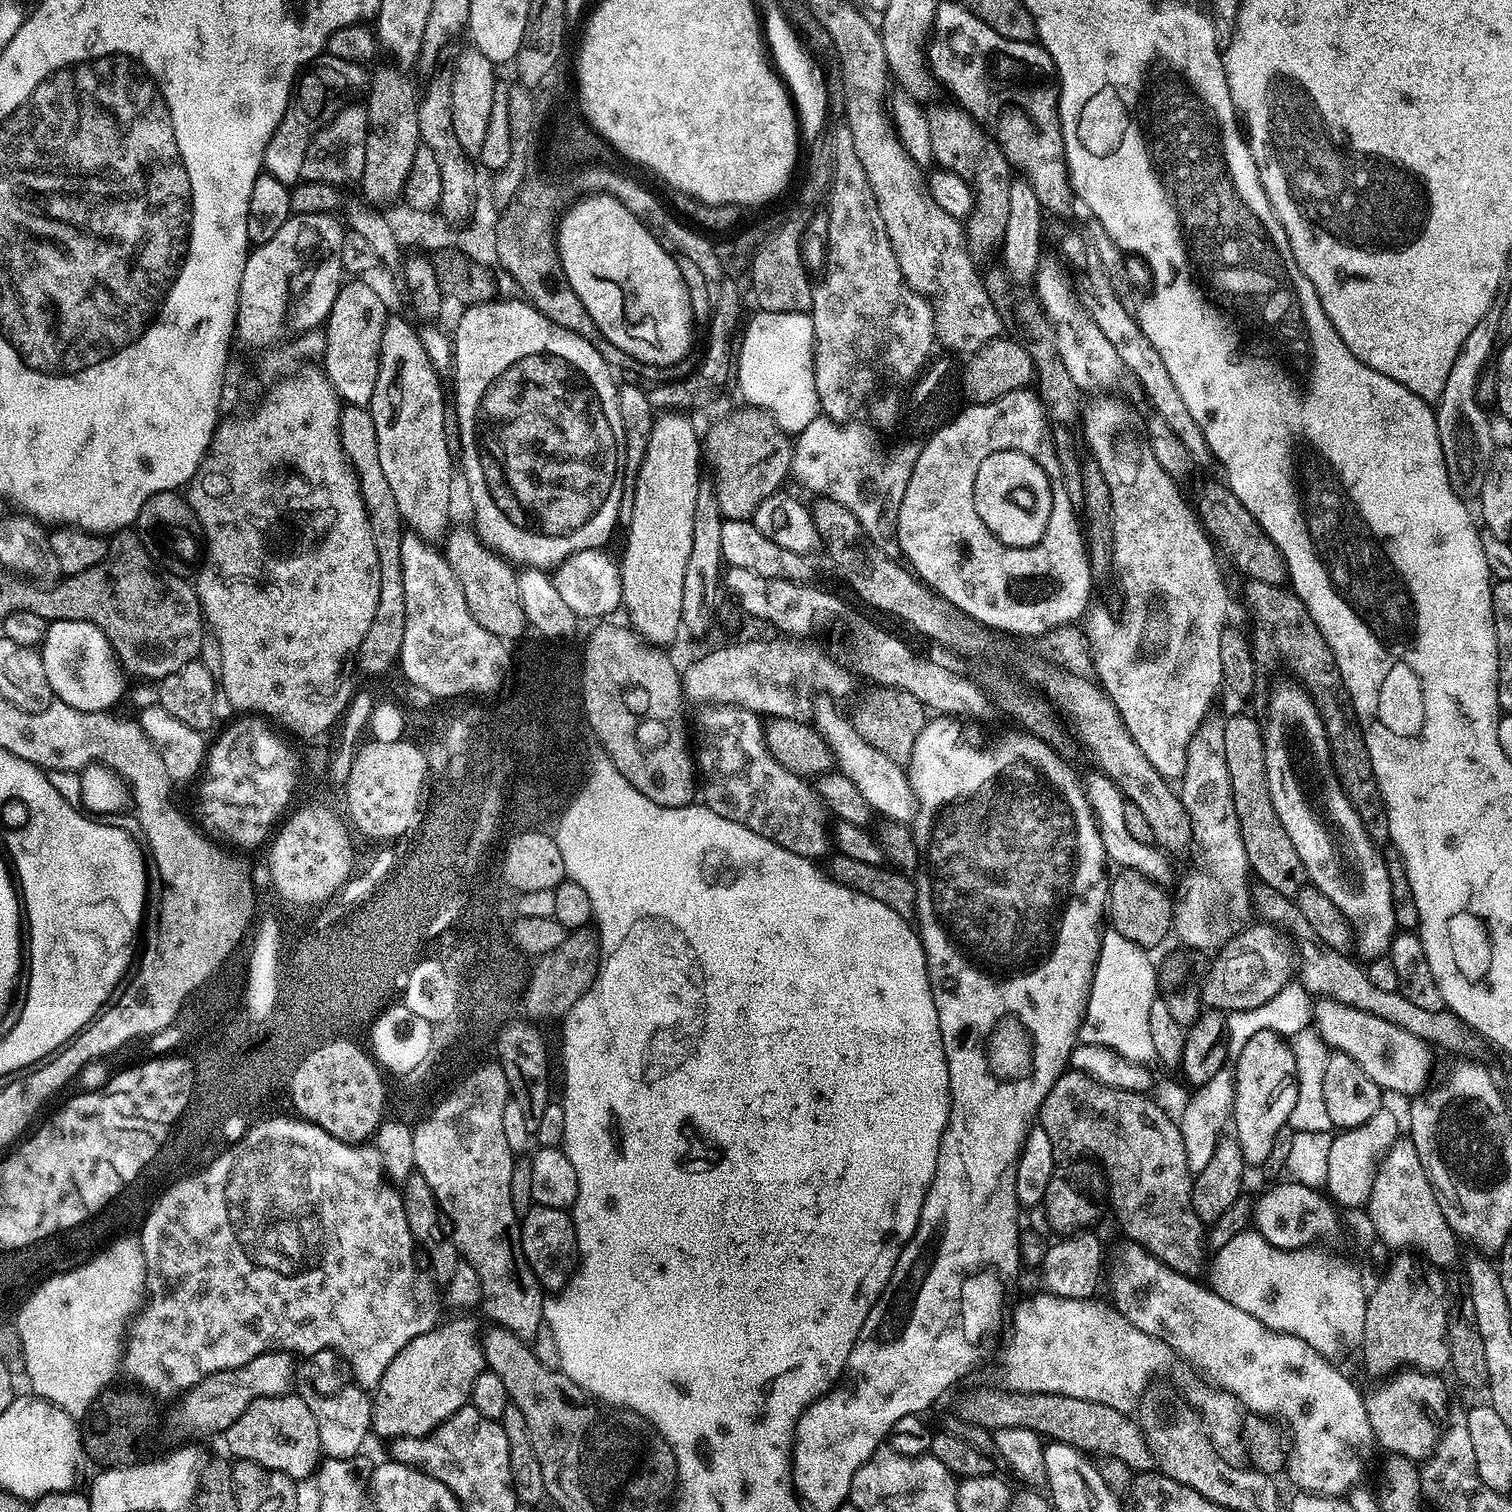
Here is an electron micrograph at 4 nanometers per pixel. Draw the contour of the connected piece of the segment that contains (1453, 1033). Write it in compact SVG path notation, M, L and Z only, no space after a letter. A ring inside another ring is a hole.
M1265 886L1258 888L1257 892L1255 889L1250 896L1255 915L1257 912L1260 915L1257 917L1263 923L1271 924L1285 933L1288 931L1292 935L1292 940L1296 943L1297 953L1295 952L1295 955L1298 957L1299 983L1303 984L1304 989L1313 997L1336 1000L1339 1004L1357 1008L1366 1014L1374 1014L1374 1018L1382 1018L1382 1022L1390 1022L1394 1026L1406 1030L1406 1034L1414 1034L1414 1038L1425 1040L1430 1046L1435 1046L1437 1049L1439 1049L1438 1047L1445 1048L1448 1052L1476 1052L1479 1050L1480 1043L1482 1043L1481 1037L1470 1030L1468 1025L1459 1020L1453 1012L1425 1010L1425 1008L1414 1006L1414 1002L1410 1002L1410 998L1406 998L1397 989L1382 990L1381 987L1374 986L1367 971L1351 955L1349 955L1350 957L1344 956L1348 954L1341 949L1326 946L1326 942L1322 942L1322 938L1318 938L1318 934L1314 934L1314 926L1310 926L1310 922L1306 922L1295 899L1286 897L1273 888Z

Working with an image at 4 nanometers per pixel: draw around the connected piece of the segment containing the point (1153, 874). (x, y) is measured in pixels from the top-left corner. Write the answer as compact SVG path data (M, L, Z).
M1098 770L1093 772L1088 778L1085 777L1085 792L1096 815L1103 848L1107 852L1109 861L1113 865L1116 863L1120 868L1133 868L1138 874L1150 878L1155 884L1168 886L1172 880L1172 864L1167 860L1169 857L1157 845L1139 842L1138 838L1131 834L1125 820L1126 801L1120 789L1104 773Z

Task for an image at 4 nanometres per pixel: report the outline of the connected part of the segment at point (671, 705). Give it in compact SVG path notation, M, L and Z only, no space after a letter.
M612 622L597 623L600 625L589 634L584 644L584 673L578 676L583 707L592 715L592 725L600 733L601 739L605 739L608 749L612 749L612 755L616 756L624 776L630 780L630 786L646 794L655 804L667 808L681 808L693 803L698 792L698 769L691 754L689 739L688 742L686 740L679 669L670 662L667 651L647 646L631 627L623 623L608 623Z

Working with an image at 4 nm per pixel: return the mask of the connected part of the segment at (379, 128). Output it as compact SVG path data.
M380 68L373 76L371 73L367 92L366 162L364 173L360 175L358 184L359 187L364 187L364 192L362 192L364 200L392 202L403 193L404 182L408 177L414 154L422 147L418 130L418 110L416 109L418 88L412 85L412 80L406 73L399 72L396 68Z

